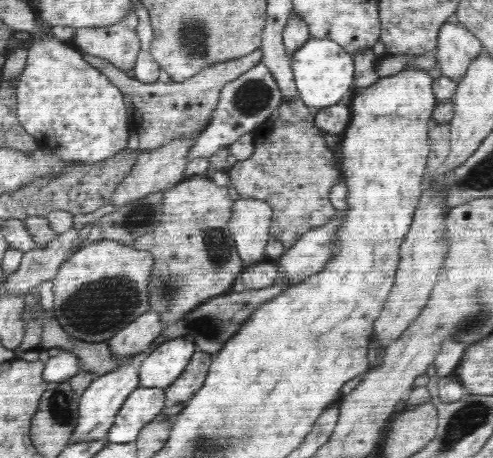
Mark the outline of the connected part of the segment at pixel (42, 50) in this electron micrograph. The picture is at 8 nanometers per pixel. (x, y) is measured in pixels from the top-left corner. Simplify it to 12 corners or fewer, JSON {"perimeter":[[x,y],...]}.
{"perimeter":[[50,24],[31,33],[18,122],[90,165],[128,147],[123,93]]}

